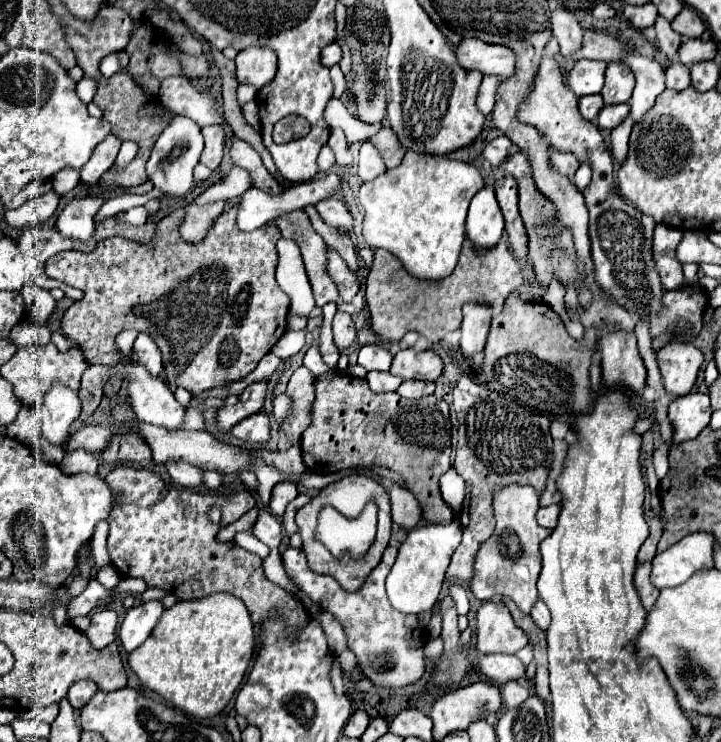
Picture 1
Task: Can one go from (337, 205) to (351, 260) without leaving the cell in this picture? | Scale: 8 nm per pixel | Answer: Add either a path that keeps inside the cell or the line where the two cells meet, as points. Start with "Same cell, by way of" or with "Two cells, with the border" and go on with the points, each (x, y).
Two cells, with the border (316, 207), (316, 210), (318, 211), (320, 218), (328, 226), (334, 227), (336, 228), (336, 230), (342, 231), (343, 233), (347, 233)

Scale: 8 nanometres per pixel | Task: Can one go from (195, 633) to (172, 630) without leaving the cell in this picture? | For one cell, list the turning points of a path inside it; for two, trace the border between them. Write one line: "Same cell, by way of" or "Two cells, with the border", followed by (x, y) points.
Same cell, by way of (184, 633)

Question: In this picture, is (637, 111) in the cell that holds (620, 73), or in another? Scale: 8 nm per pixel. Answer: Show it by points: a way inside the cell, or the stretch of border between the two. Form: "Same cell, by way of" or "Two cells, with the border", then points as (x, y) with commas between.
Two cells, with the border (623, 61), (630, 67), (630, 70), (632, 70), (635, 76), (635, 88), (629, 103)

